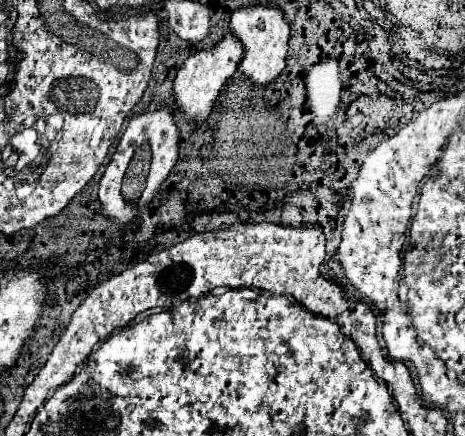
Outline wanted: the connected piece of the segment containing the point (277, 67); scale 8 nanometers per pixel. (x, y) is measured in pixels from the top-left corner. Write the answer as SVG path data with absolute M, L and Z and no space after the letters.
M260 5L238 9L232 13L230 29L244 47L244 57L238 65L238 71L242 75L246 75L254 85L270 85L286 67L290 27L288 27L282 11L272 9L272 7L260 7Z

